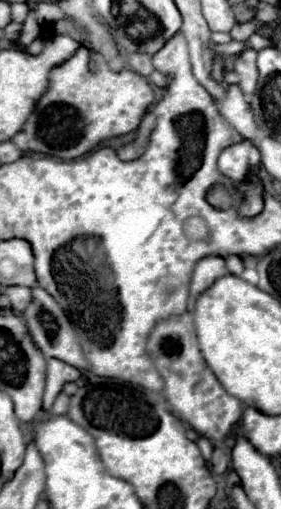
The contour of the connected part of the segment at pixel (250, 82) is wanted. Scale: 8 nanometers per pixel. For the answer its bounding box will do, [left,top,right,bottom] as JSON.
[233,48,259,94]

